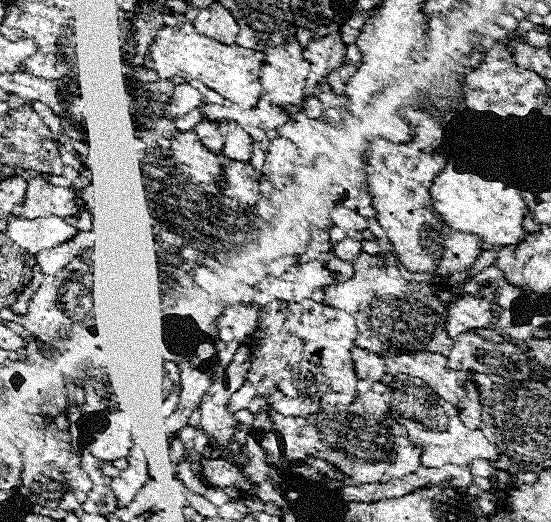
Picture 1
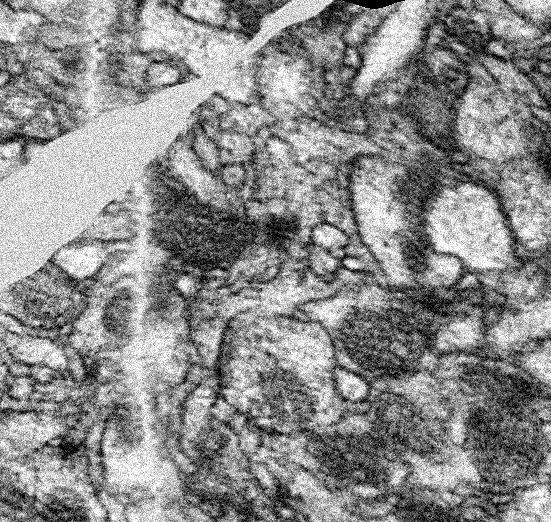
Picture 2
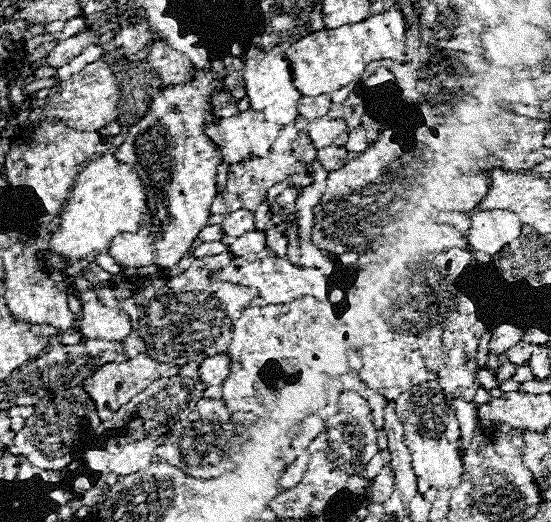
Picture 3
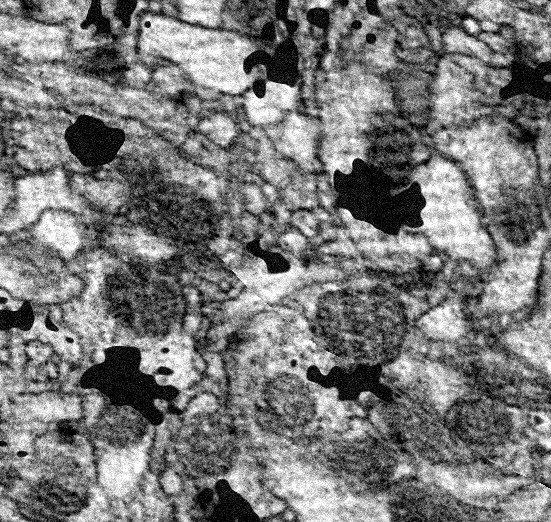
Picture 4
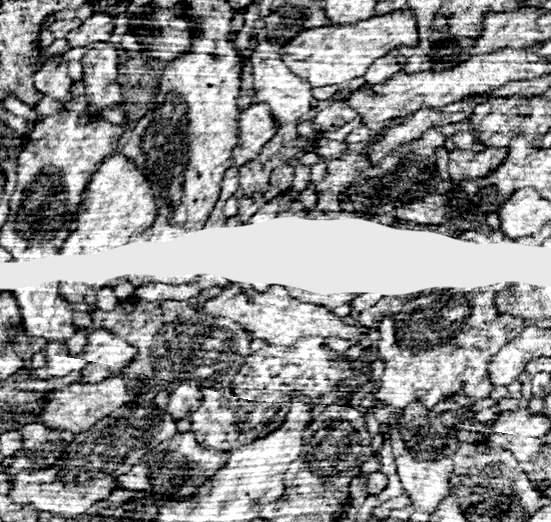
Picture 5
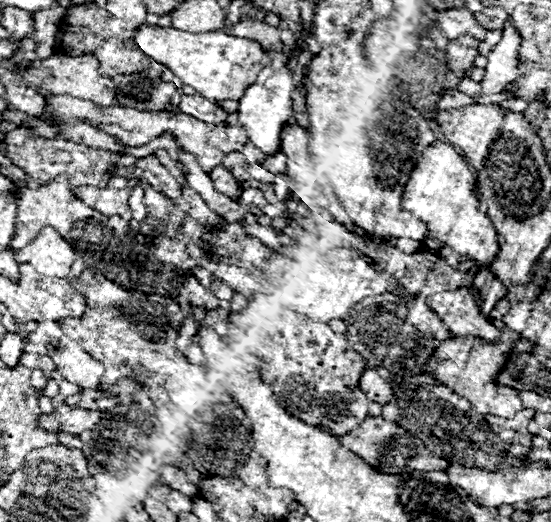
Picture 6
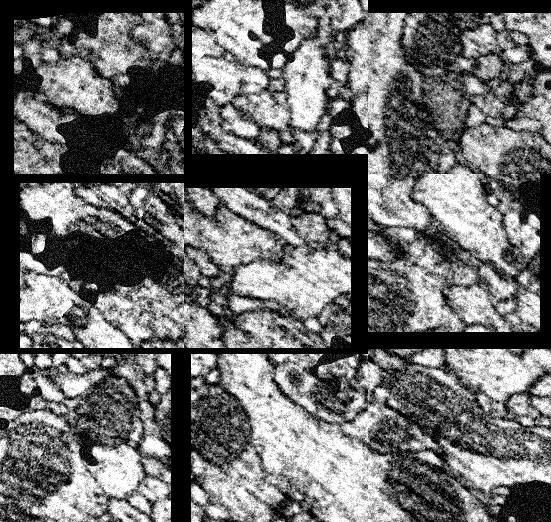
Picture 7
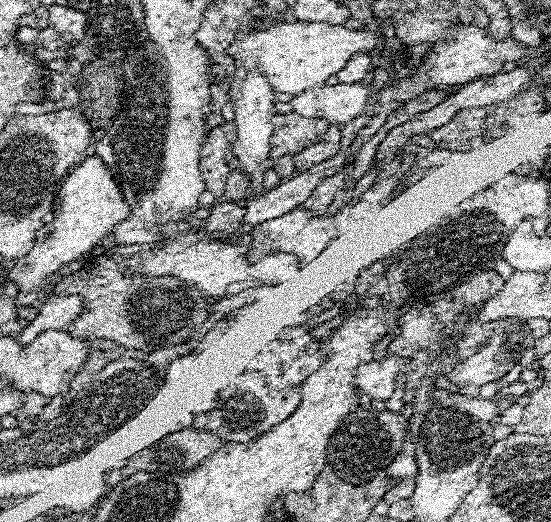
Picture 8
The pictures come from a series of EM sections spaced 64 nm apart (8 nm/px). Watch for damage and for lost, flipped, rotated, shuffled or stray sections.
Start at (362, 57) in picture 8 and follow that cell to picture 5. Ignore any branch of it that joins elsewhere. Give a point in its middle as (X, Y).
(383, 69)

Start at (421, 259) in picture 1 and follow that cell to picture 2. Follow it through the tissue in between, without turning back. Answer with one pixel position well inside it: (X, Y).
(387, 193)

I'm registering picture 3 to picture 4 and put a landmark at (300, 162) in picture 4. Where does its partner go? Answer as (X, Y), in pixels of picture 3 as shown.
(243, 162)

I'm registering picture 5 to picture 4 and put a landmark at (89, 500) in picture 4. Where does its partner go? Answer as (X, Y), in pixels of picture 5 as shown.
(456, 510)

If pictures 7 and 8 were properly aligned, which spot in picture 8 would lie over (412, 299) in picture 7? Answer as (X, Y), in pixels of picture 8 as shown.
(124, 310)

